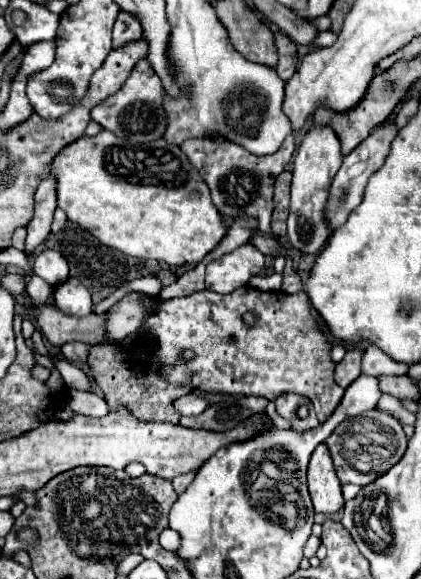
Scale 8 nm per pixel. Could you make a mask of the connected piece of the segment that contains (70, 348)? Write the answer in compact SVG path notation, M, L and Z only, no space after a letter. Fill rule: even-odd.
M73 342L73 344L61 346L61 352L63 352L63 356L65 356L69 362L85 362L89 348L91 348L91 346L85 346L85 344L81 344L81 342Z

